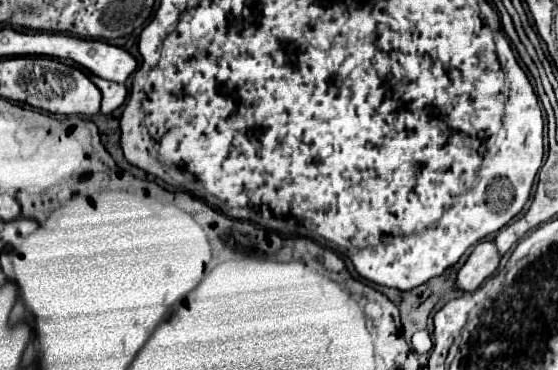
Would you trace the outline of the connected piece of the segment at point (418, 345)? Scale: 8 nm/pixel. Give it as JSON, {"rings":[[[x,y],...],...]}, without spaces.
{"rings":[[[418,331],[418,333],[414,333],[412,345],[414,345],[414,349],[416,349],[418,353],[428,353],[428,351],[432,349],[432,339],[430,339],[428,331]]]}

